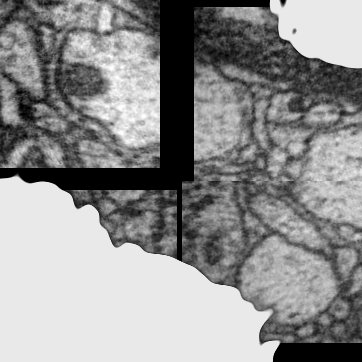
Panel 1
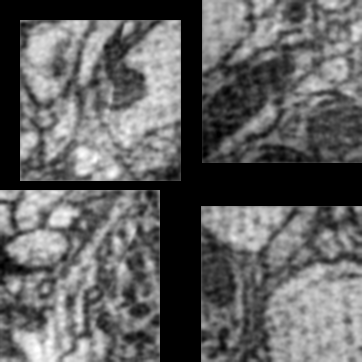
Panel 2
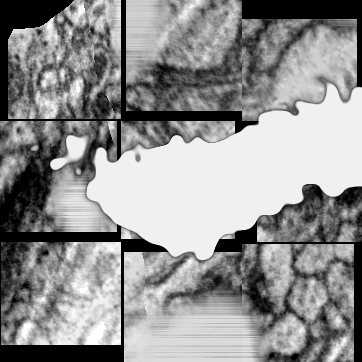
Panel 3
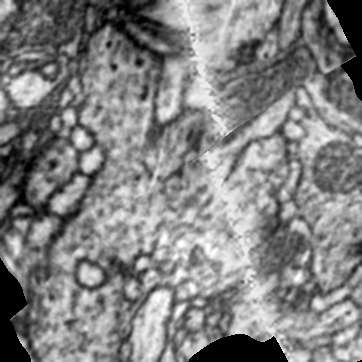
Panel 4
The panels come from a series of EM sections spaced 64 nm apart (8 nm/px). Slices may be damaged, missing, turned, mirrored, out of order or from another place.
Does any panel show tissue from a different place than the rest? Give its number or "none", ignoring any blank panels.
4

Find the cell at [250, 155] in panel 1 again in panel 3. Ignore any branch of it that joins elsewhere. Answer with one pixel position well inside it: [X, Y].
[143, 98]

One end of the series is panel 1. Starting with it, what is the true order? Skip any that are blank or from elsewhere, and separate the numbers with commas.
1, 2, 3

